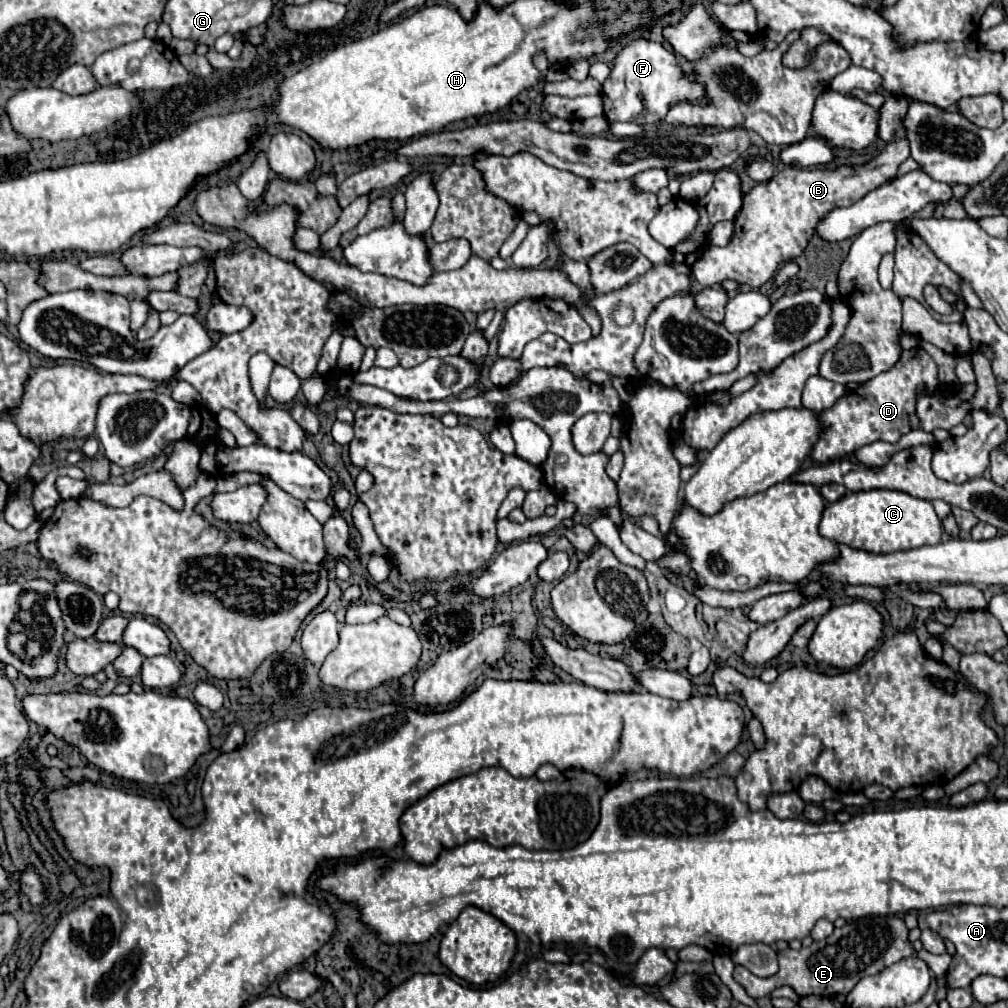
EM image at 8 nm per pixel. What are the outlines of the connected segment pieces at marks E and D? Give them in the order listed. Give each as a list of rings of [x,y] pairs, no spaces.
[[[886,915],[886,917],[864,917],[852,923],[846,923],[842,929],[834,929],[834,933],[826,939],[824,949],[818,943],[812,943],[810,947],[802,947],[800,951],[786,949],[778,953],[778,973],[770,977],[756,977],[746,967],[736,965],[734,969],[734,981],[738,981],[746,993],[754,999],[770,995],[776,987],[790,985],[800,997],[806,995],[846,995],[852,991],[852,987],[866,975],[876,975],[884,967],[916,955],[912,943],[908,941],[908,927],[904,925],[902,917]]]
[[[920,347],[912,351],[902,351],[898,363],[892,369],[868,379],[854,391],[848,391],[830,409],[824,409],[820,413],[824,435],[812,449],[812,459],[818,463],[828,463],[844,455],[850,455],[862,445],[874,443],[878,439],[888,439],[888,443],[896,443],[908,431],[918,429],[920,427],[920,419],[916,417],[918,387],[924,387],[926,393],[934,393],[938,389],[936,363],[932,363],[932,357]]]

